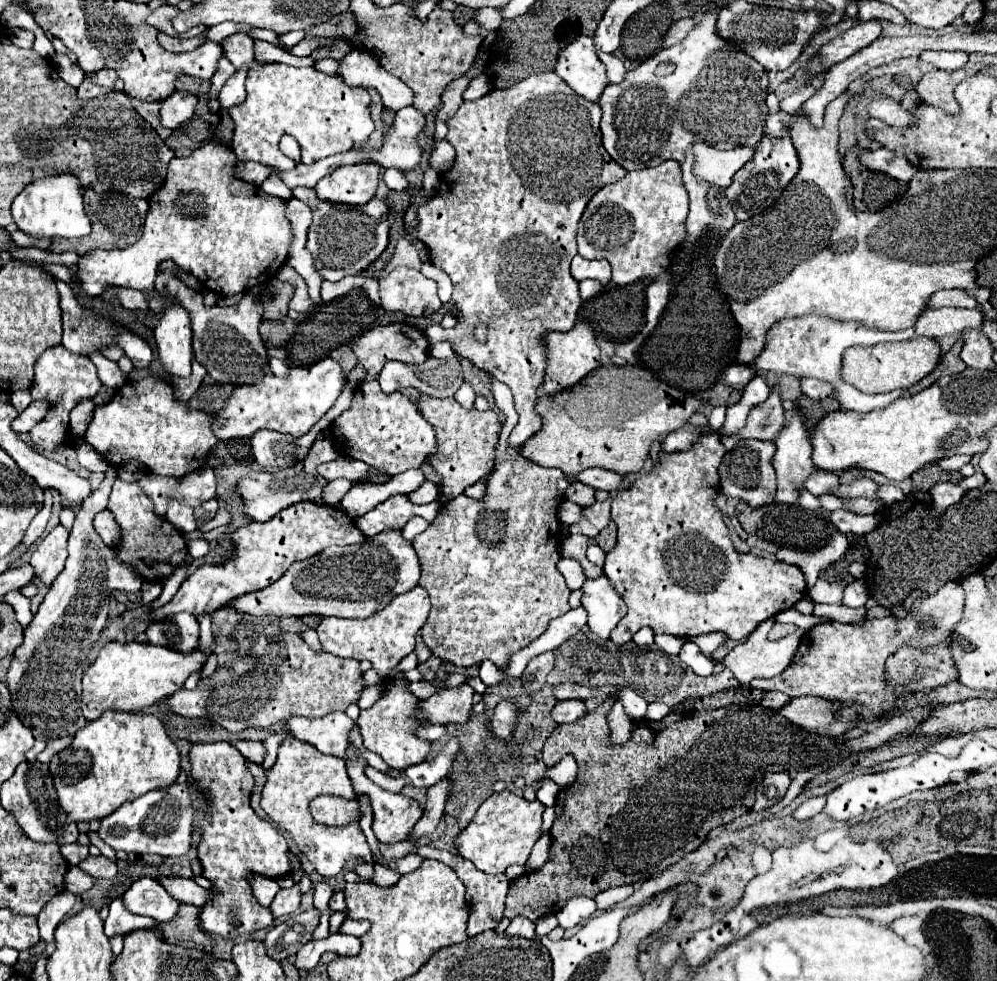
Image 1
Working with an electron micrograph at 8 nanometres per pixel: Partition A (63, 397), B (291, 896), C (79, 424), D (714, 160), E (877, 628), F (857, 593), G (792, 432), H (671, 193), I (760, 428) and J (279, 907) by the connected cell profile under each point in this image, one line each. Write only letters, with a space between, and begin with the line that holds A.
A
B J
C
D
E
F
G
H
I

